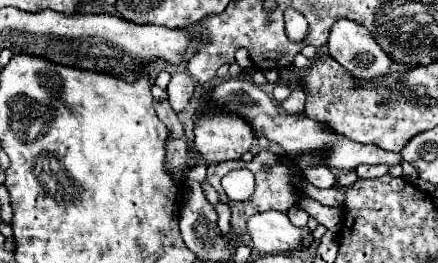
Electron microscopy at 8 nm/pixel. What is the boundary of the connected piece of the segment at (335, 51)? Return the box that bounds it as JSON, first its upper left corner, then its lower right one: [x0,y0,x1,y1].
[328,20,392,80]

